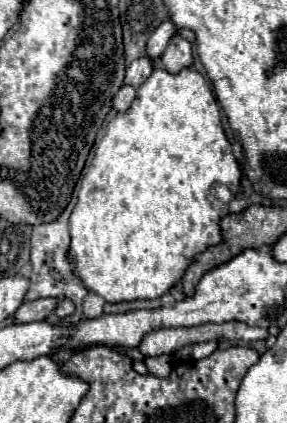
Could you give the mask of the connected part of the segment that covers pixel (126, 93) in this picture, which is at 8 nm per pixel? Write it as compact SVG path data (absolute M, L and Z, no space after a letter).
M124 84L124 86L118 90L118 94L114 96L114 100L112 100L112 108L114 108L116 112L124 112L124 110L128 110L130 104L132 104L132 100L134 100L134 96L136 96L136 88Z

